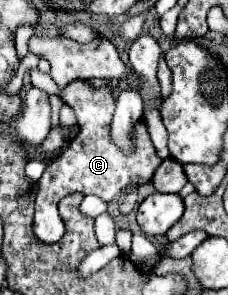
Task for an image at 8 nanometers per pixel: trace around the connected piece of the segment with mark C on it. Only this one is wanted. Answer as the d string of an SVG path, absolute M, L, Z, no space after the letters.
M38 68L28 70L32 78L32 86L48 92L58 94L72 110L76 112L76 118L82 126L82 132L64 148L64 152L48 164L40 178L40 192L36 196L36 214L34 214L34 234L40 242L54 244L64 236L64 222L58 216L58 202L74 192L80 194L94 194L102 198L104 202L114 200L118 194L122 194L130 186L140 186L152 180L154 170L160 166L160 158L150 142L150 134L144 126L144 122L138 122L134 128L134 150L122 152L112 140L110 140L110 122L114 114L114 96L110 92L110 86L90 86L86 80L70 82L64 88L58 88L56 82L50 78L50 74L42 74Z

